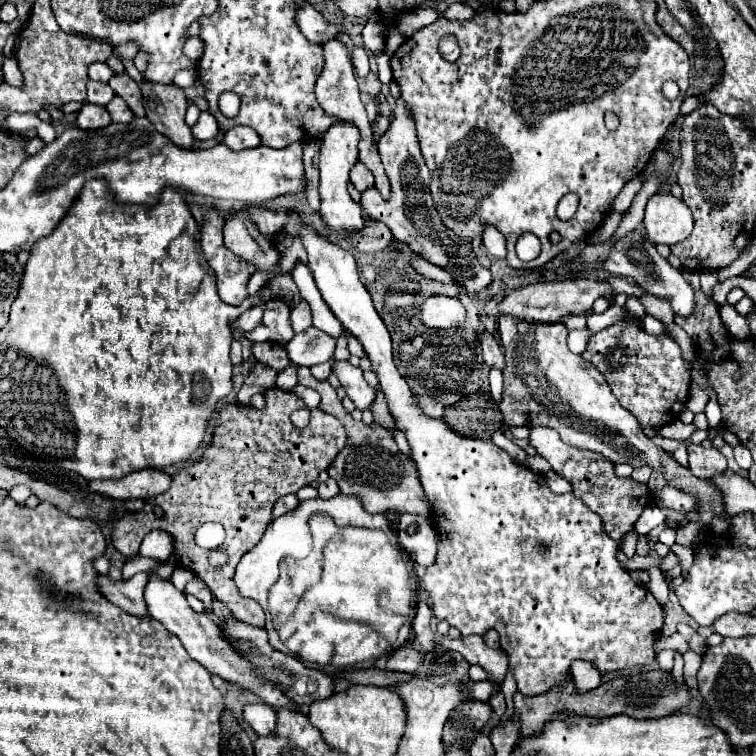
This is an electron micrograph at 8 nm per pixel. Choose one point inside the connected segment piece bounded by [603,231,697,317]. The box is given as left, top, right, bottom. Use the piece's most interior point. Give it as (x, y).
(633, 256)

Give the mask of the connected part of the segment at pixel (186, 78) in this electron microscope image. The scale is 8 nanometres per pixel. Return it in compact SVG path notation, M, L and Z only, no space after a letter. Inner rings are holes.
M183 70L175 75L173 83L177 86L193 86L196 80L197 76L193 70Z

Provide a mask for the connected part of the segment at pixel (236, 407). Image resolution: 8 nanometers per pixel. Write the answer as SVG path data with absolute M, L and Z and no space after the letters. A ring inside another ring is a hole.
M275 387L265 393L265 409L261 409L261 411L255 407L243 407L239 403L225 405L219 413L219 419L217 419L213 443L205 451L203 459L199 463L187 467L187 469L179 469L173 475L171 489L167 493L155 497L155 499L149 499L149 505L143 507L139 513L135 513L133 517L123 517L123 519L115 521L113 545L117 547L117 551L121 551L127 557L133 557L133 555L137 555L137 549L149 531L153 531L153 529L167 531L173 537L175 553L181 557L179 559L181 565L187 569L193 569L207 583L207 587L213 591L213 595L221 603L225 603L239 619L243 619L245 623L251 623L255 627L263 627L265 625L265 611L261 609L261 605L249 597L247 599L241 597L241 593L235 587L235 581L233 581L235 565L239 563L243 553L247 553L249 549L253 549L261 541L265 529L273 521L271 511L273 511L275 501L287 493L297 493L301 487L315 481L319 471L327 469L331 465L331 461L335 459L335 455L345 445L345 429L333 415L327 415L321 409L311 409L309 425L305 429L297 429L291 423L291 413L297 409L305 409L305 403L301 401L301 397L297 397L293 391L283 391L283 389L275 389ZM153 505L159 505L165 511L165 517L155 517ZM207 521L217 521L225 527L227 535L225 535L223 545L219 547L219 551L227 553L227 565L225 567L213 567L207 559L211 551L201 549L195 543L197 527L207 523Z

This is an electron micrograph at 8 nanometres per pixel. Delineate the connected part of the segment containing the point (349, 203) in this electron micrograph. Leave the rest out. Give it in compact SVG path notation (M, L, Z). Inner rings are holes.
M335 121L321 139L321 153L319 153L321 209L319 213L323 213L323 221L329 225L329 229L335 229L335 231L349 231L349 229L363 227L361 205L355 203L351 195L347 193L349 169L359 161L359 149L357 149L359 141L361 141L359 127L351 121Z

